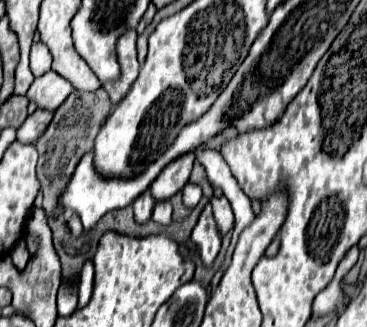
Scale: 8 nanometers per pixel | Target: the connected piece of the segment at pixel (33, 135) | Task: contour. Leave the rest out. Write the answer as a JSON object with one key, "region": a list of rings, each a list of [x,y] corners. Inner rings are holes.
{"region":[[[36,110],[36,112],[30,114],[30,116],[22,122],[22,126],[16,130],[18,140],[20,140],[22,144],[32,144],[32,142],[36,142],[36,140],[42,136],[42,132],[46,130],[46,126],[48,126],[50,120],[52,120],[52,112],[50,112],[50,110]]]}

